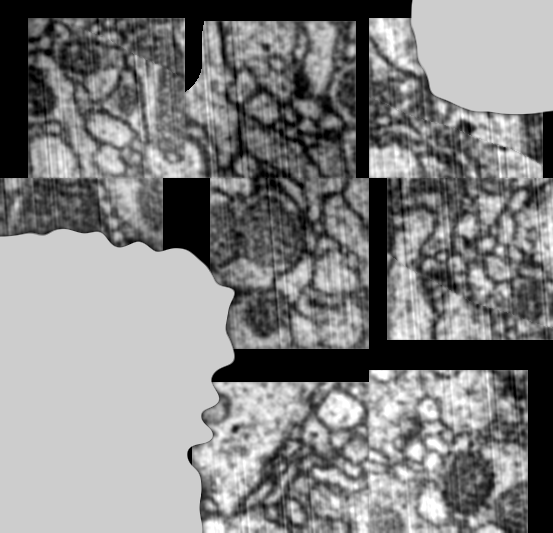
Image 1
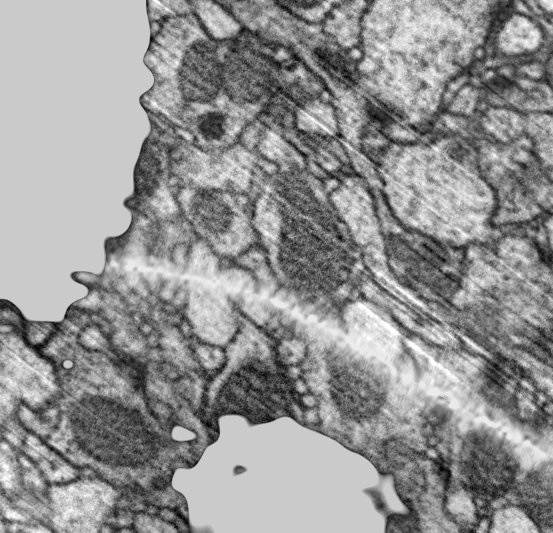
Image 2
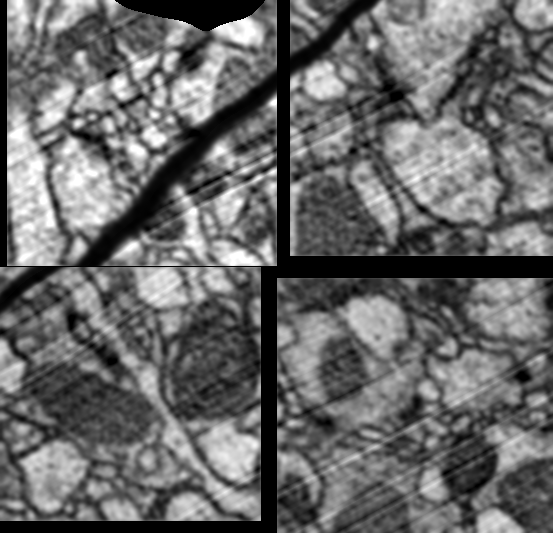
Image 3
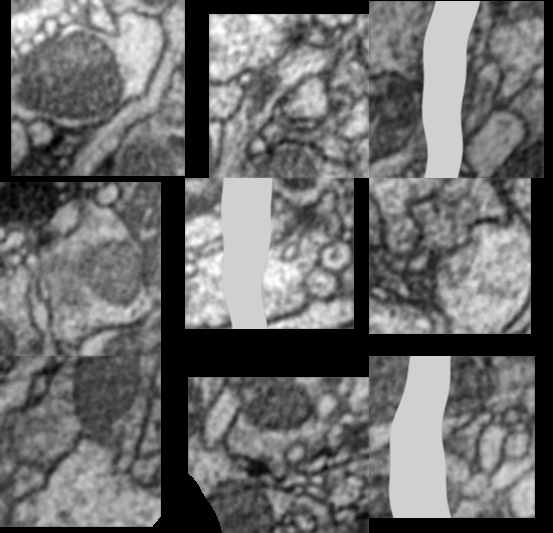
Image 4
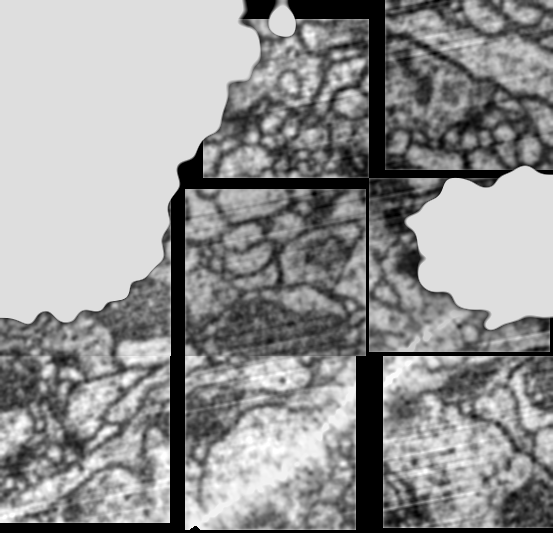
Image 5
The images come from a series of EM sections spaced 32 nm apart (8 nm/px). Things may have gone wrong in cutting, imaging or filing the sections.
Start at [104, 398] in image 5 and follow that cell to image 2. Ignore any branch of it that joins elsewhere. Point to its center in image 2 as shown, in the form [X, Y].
[457, 374]

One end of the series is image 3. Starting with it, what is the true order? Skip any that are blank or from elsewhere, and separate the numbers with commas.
3, 1, 4, 2, 5

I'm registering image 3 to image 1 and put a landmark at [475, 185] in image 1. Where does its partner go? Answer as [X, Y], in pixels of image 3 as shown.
[124, 43]

